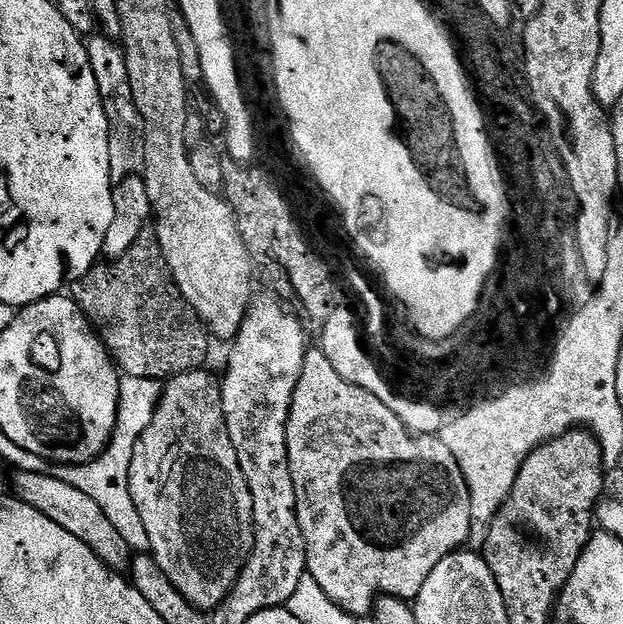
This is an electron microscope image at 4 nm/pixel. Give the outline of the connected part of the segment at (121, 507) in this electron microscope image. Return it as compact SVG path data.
M121 375L118 416L108 448L88 464L58 464L50 472L54 478L74 486L74 490L82 490L82 494L94 498L94 502L102 506L106 518L110 518L114 530L122 534L126 546L136 554L149 551L150 538L146 538L146 525L142 523L142 518L138 518L138 510L130 498L130 458L134 458L134 446L138 446L138 438L142 438L146 426L150 426L150 418L154 418L161 391L162 384L159 380Z

